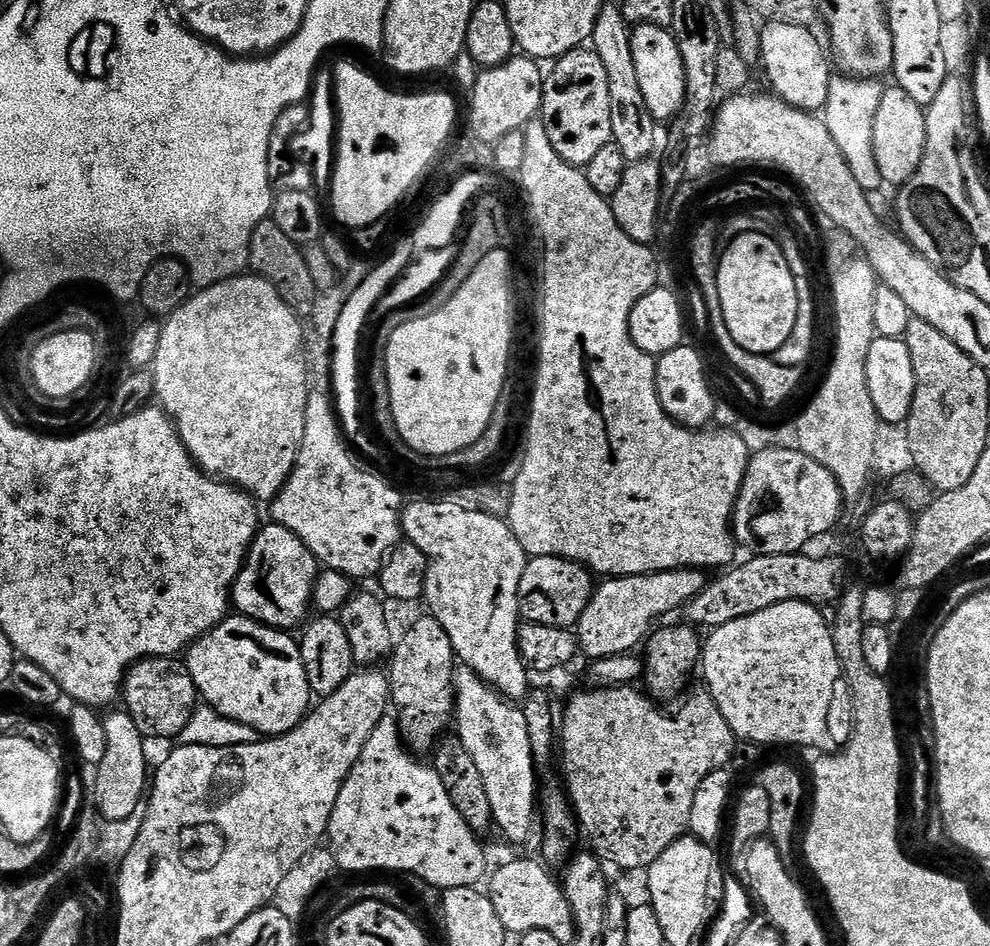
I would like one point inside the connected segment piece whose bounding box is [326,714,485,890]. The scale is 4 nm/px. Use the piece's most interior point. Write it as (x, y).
(393, 814)

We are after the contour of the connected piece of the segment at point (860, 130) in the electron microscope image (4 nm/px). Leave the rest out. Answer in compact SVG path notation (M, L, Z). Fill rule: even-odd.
M836 74L832 77L828 101L822 109L822 119L834 142L838 142L838 150L842 150L846 166L850 166L850 174L854 174L854 182L858 182L865 192L879 189L882 184L878 162L874 162L874 114L878 114L878 102L882 102L884 90L885 85L879 79L862 80L859 76Z

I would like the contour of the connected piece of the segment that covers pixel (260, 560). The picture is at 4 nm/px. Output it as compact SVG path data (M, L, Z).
M275 522L265 523L248 549L244 571L234 582L231 607L268 628L292 630L295 624L305 623L304 615L310 612L312 591L321 571L320 561L298 534Z

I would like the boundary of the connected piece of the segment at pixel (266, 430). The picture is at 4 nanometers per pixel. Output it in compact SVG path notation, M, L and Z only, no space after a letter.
M241 274L230 280L222 280L218 284L212 284L209 288L189 296L187 302L177 312L167 317L162 325L161 341L154 363L156 382L154 396L159 407L167 412L172 423L176 425L176 432L182 438L186 450L209 476L219 478L229 484L235 484L237 488L243 488L249 496L257 501L271 502L275 500L294 470L298 450L302 446L302 438L306 434L306 402L310 385L306 370L304 325L301 317L293 314L290 306L286 306L286 302L282 302L282 298L278 298L278 290L274 290L274 286L270 286L270 282L266 282L261 276L255 274Z

